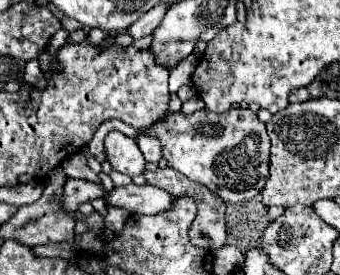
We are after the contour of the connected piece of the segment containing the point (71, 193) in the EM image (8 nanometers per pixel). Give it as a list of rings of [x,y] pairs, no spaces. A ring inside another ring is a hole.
[[[67,179],[65,183],[65,211],[77,211],[77,207],[85,201],[93,201],[97,197],[103,197],[105,189],[99,183],[85,181],[85,179]]]

